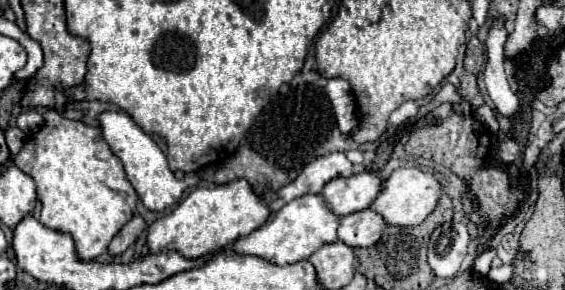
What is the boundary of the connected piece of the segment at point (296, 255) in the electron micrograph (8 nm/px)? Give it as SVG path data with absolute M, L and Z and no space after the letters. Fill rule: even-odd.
M305 194L285 204L269 224L253 230L245 238L239 238L237 242L231 244L231 248L239 254L261 256L273 264L283 266L309 258L323 244L337 242L339 240L337 228L339 228L339 216L327 206L325 198L321 194Z

